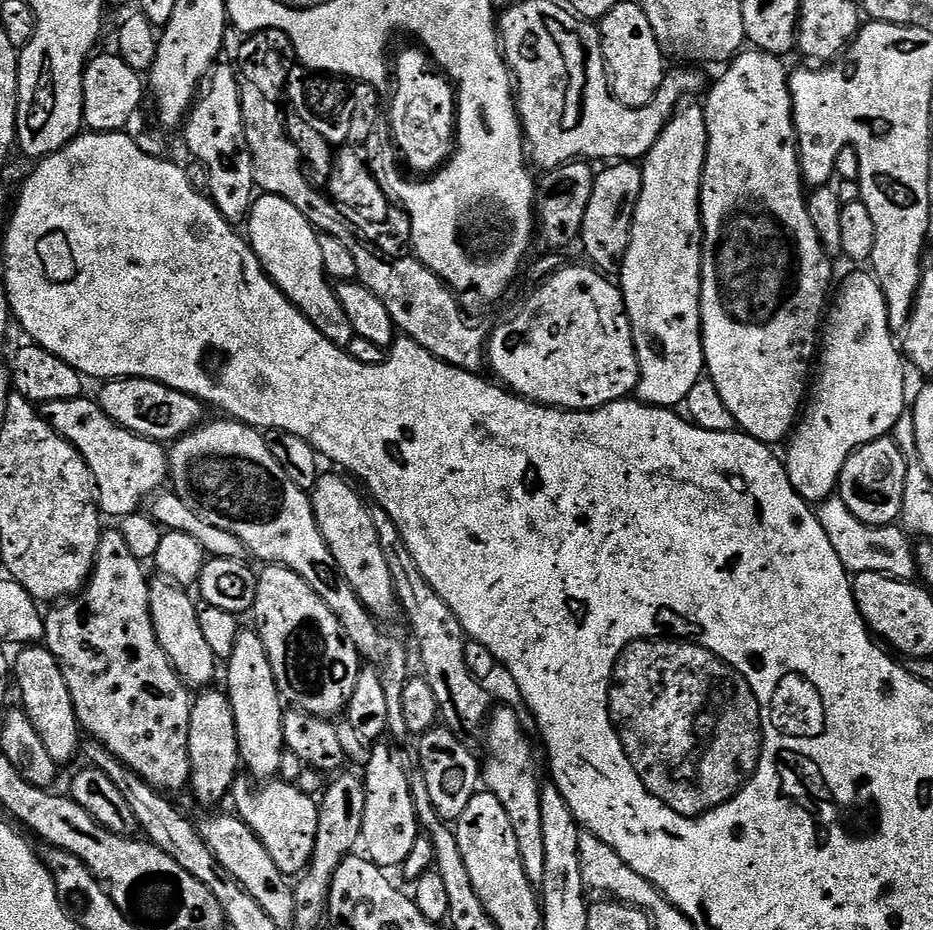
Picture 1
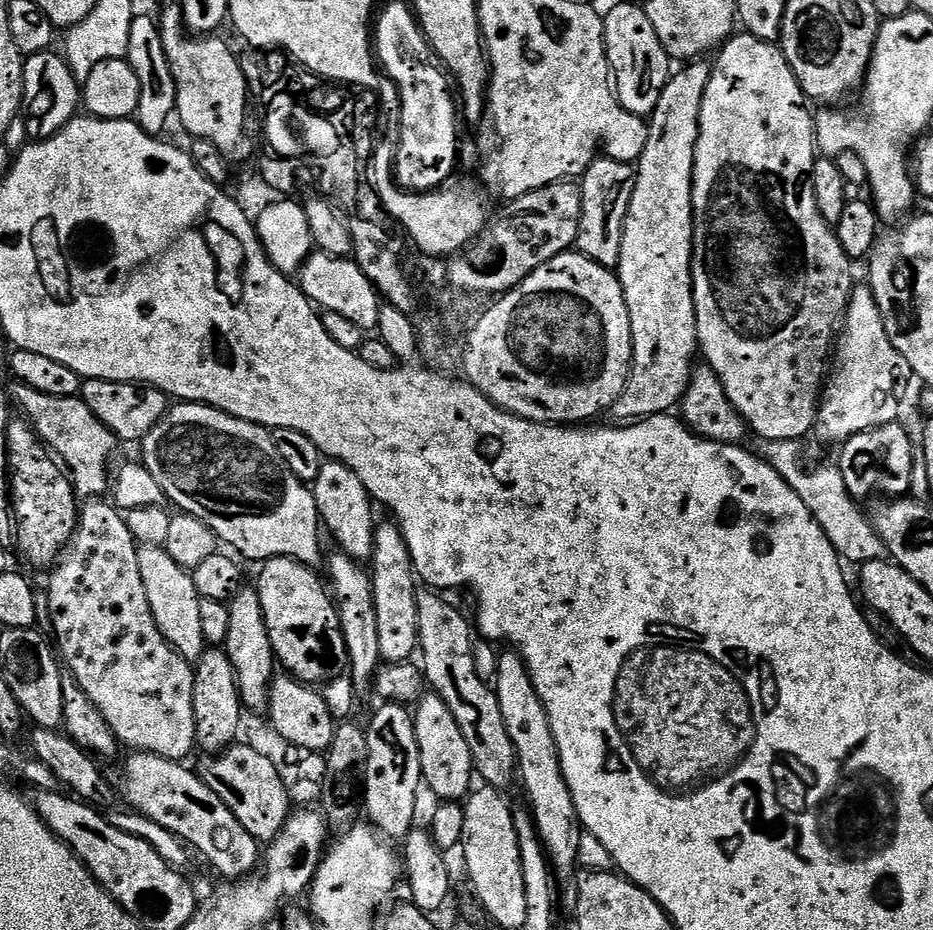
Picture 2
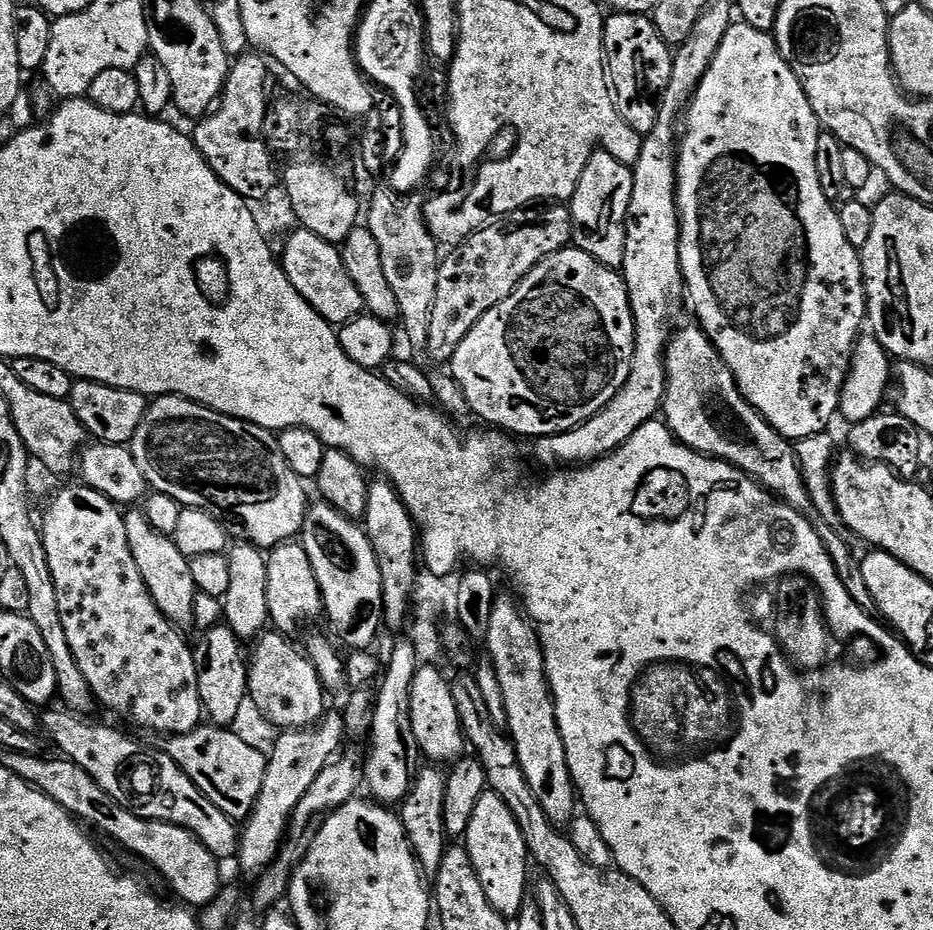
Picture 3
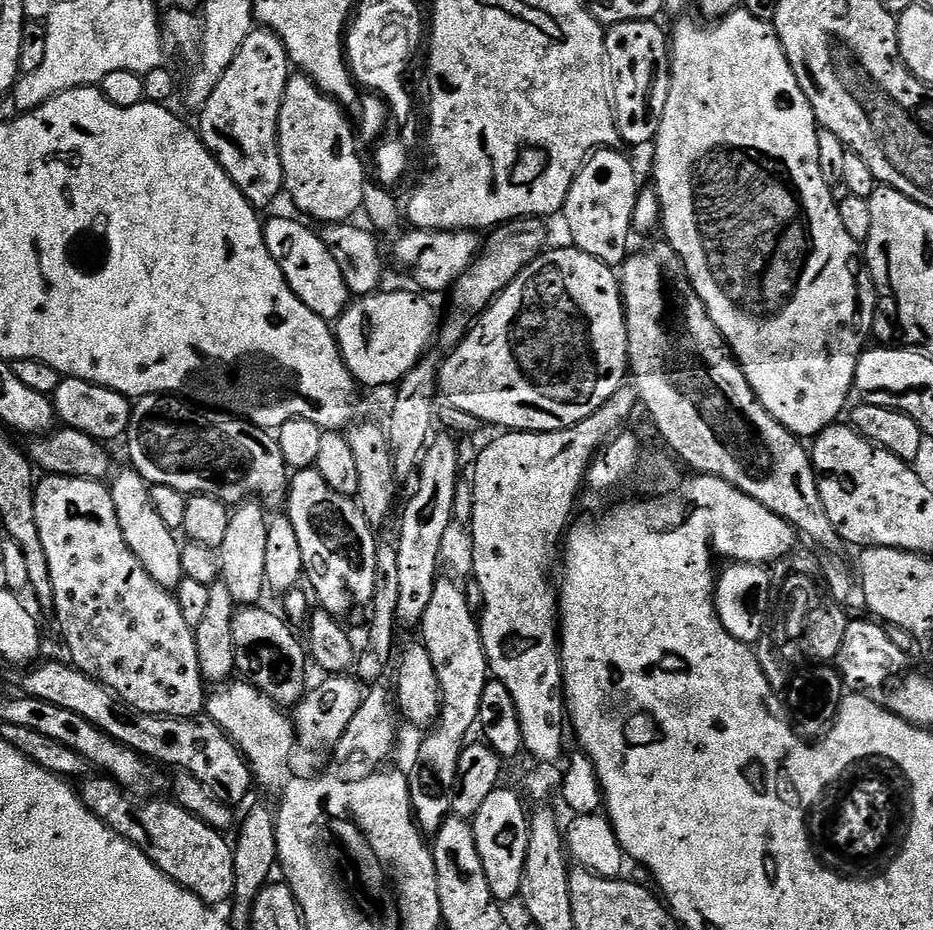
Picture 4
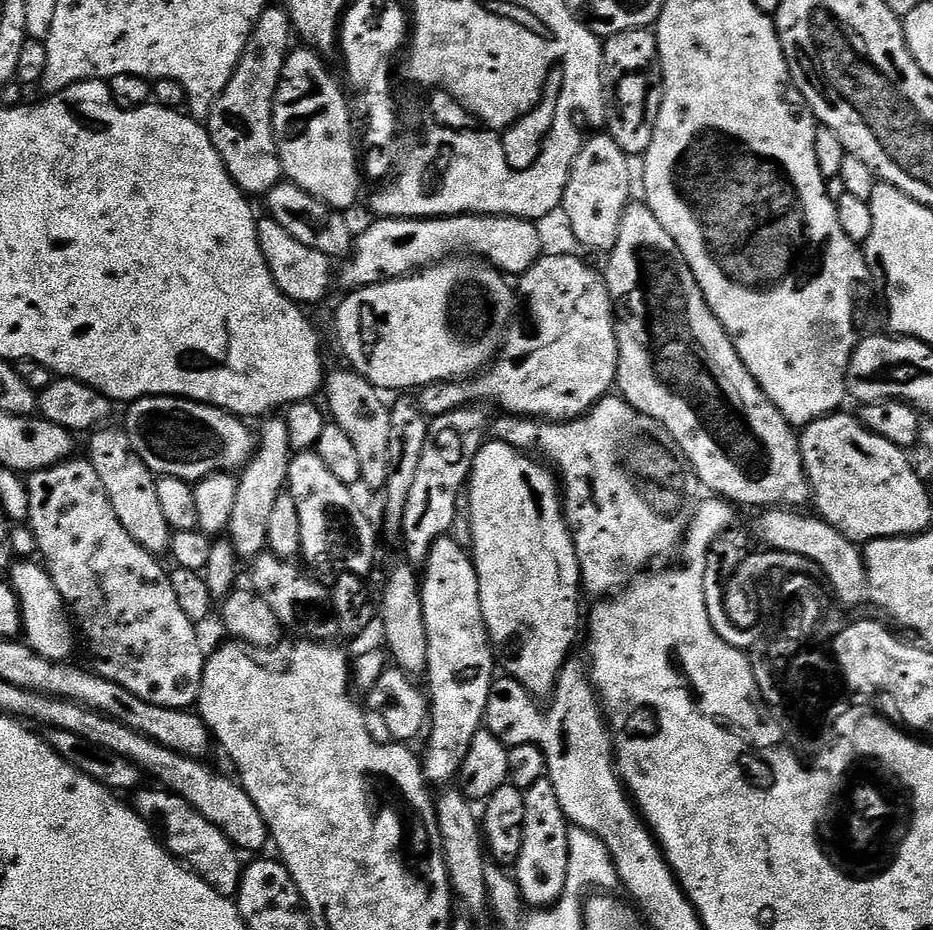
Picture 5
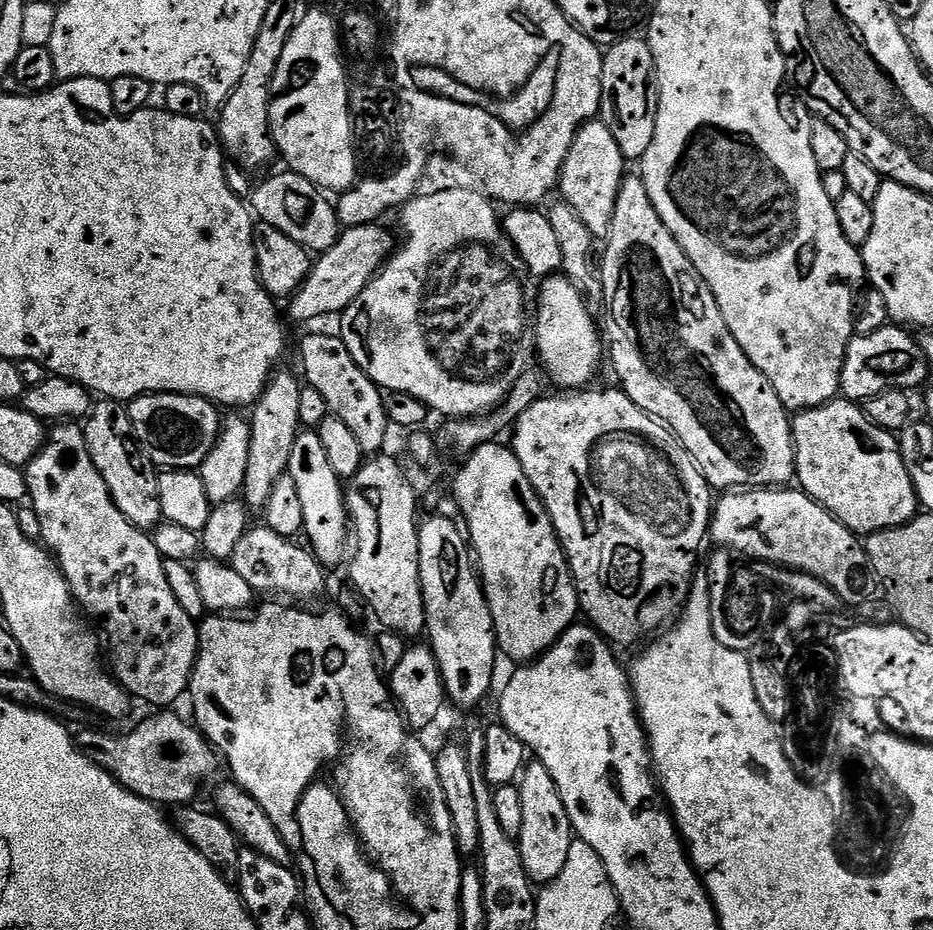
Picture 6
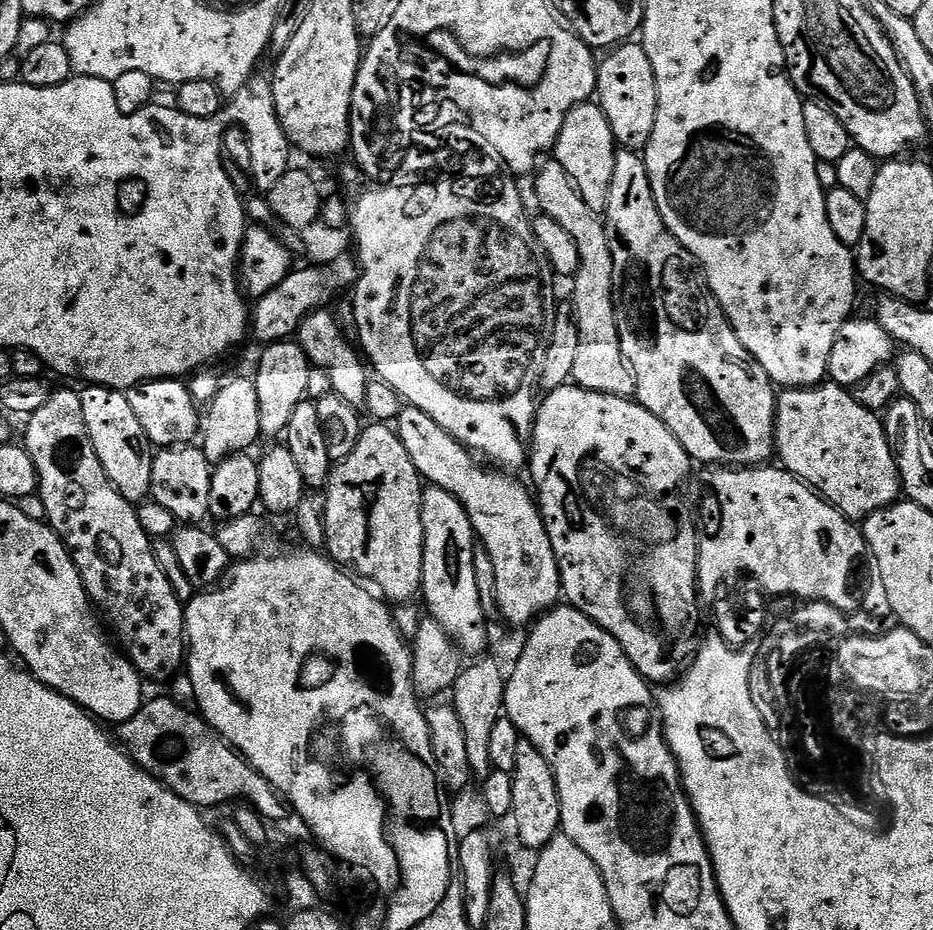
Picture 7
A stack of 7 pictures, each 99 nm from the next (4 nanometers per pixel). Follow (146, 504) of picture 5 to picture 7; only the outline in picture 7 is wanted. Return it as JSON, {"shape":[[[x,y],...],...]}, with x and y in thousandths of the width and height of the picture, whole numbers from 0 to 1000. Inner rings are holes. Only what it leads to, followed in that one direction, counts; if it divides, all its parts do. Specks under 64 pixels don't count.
{"shape":[[[100,413],[91,418],[86,422],[88,449],[92,449],[92,467],[96,467],[96,475],[101,475],[101,488],[105,488],[109,505],[114,505],[114,514],[118,514],[131,535],[143,540],[160,537],[165,478],[160,475],[156,462],[152,462],[152,454],[148,454],[144,437],[139,437],[136,425],[128,417]]]}

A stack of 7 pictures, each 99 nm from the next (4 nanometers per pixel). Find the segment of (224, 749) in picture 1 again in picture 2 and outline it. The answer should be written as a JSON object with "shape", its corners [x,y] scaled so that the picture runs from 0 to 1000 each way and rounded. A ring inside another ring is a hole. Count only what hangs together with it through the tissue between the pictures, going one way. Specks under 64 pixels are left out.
{"shape":[[[236,695],[220,696],[217,708],[209,711],[208,776],[210,798],[219,811],[235,811],[254,799],[255,776],[259,767],[257,743],[253,737],[251,716],[243,701]]]}

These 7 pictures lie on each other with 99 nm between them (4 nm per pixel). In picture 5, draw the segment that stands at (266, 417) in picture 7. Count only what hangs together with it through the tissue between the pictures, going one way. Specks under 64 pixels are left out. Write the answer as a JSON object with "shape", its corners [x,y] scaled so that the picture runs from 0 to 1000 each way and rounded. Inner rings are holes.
{"shape":[[[287,449],[280,456],[283,457],[279,465],[277,460],[277,476],[270,492],[262,500],[253,517],[255,535],[251,535],[251,553],[247,553],[247,566],[242,573],[257,600],[269,600],[286,590],[289,553],[294,548],[294,540],[298,540],[298,535],[305,532],[311,497],[315,489],[311,480],[311,465],[307,462],[303,449]]]}

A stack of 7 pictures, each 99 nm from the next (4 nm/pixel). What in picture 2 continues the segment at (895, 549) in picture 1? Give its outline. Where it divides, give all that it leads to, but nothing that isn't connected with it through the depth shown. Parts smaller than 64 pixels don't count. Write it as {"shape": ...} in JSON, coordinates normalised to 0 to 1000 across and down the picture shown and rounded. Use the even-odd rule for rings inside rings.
{"shape":[[[814,472],[810,484],[816,494],[822,496],[834,510],[838,510],[841,522],[864,544],[874,560],[882,568],[890,578],[897,597],[906,604],[915,609],[930,606],[932,603],[946,602],[951,599],[951,589],[944,576],[939,572],[938,565],[926,557],[921,541],[910,532],[907,518],[902,515],[899,502],[895,499],[881,499],[866,506],[865,501],[855,496],[863,476],[855,473]]]}

